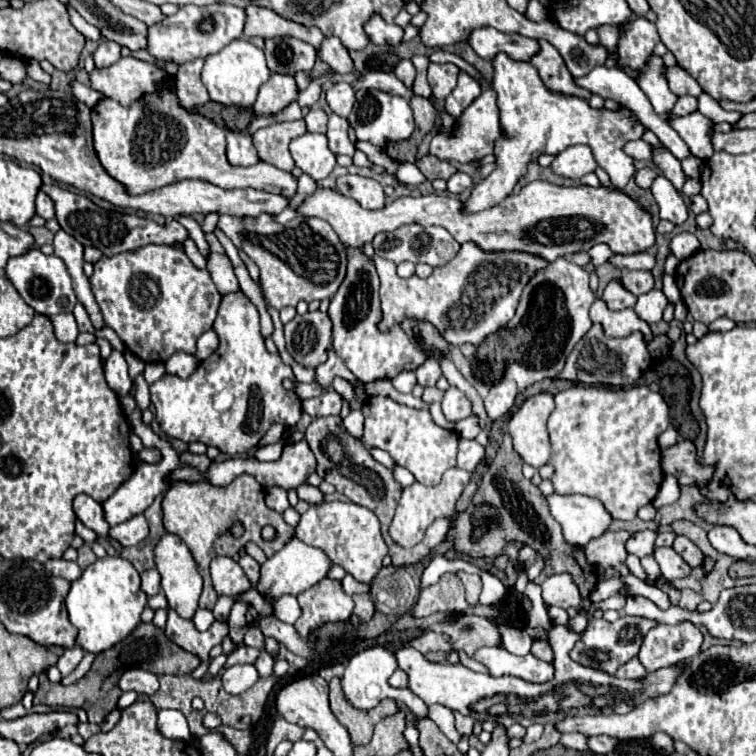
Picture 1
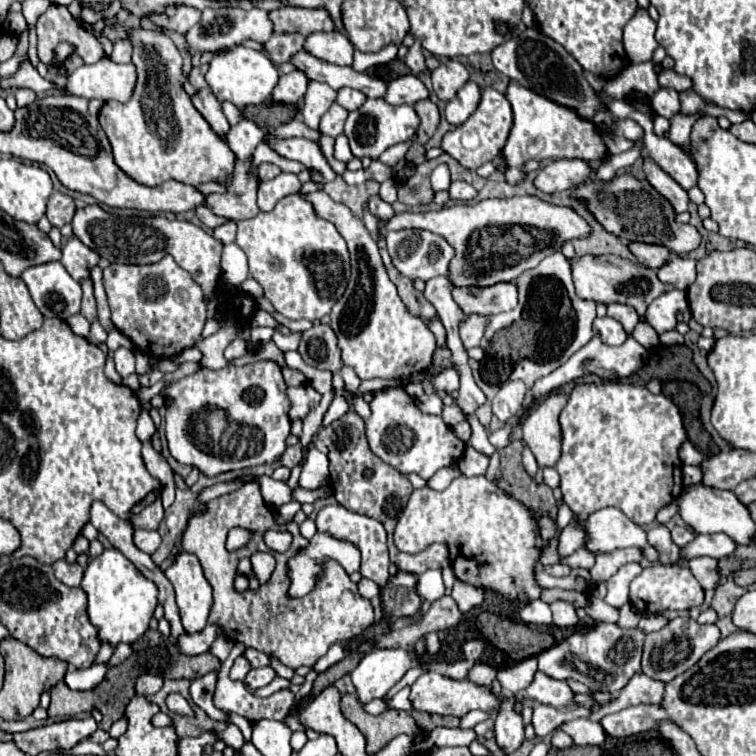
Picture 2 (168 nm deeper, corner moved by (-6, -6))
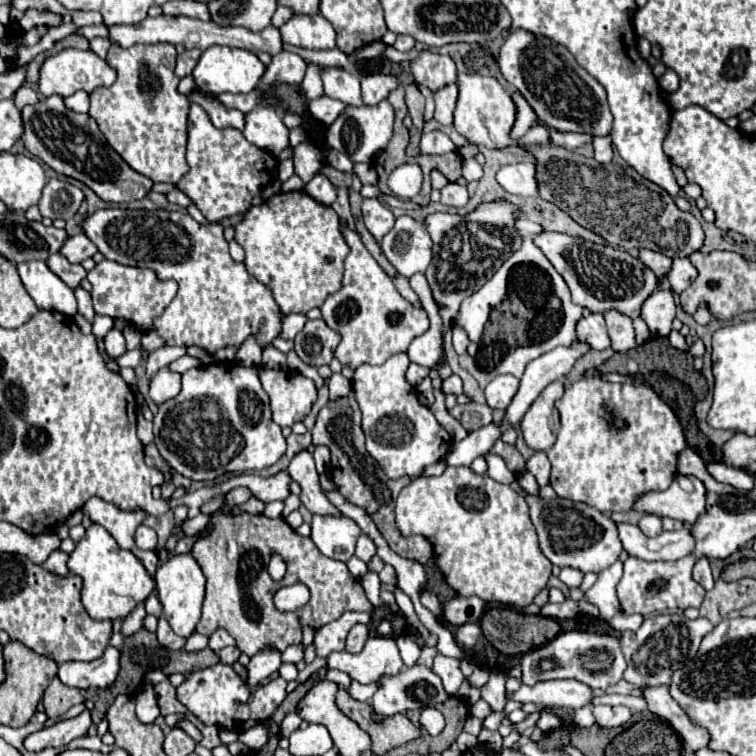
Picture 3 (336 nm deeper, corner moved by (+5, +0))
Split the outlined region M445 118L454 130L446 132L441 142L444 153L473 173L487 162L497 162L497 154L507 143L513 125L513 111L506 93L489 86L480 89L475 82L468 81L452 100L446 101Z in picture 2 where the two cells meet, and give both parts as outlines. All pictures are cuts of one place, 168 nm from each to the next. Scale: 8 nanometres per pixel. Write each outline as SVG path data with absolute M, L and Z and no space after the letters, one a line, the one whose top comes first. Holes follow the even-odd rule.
M468 81L452 100L446 101L445 118L453 127L460 126L475 112L481 98L481 89L475 82Z
M489 86L481 89L479 106L477 106L475 112L463 124L454 127L454 130L446 132L440 146L442 146L444 153L449 154L459 164L474 173L487 162L497 162L497 154L507 143L513 119L511 103L507 100L506 93L501 93Z

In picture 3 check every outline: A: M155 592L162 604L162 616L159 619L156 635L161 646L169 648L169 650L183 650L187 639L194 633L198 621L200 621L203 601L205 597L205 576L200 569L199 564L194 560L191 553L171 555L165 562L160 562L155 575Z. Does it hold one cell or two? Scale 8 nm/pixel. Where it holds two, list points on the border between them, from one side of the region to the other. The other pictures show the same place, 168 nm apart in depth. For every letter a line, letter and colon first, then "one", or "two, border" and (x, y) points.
A: two, border (162, 615), (174, 632), (187, 638)

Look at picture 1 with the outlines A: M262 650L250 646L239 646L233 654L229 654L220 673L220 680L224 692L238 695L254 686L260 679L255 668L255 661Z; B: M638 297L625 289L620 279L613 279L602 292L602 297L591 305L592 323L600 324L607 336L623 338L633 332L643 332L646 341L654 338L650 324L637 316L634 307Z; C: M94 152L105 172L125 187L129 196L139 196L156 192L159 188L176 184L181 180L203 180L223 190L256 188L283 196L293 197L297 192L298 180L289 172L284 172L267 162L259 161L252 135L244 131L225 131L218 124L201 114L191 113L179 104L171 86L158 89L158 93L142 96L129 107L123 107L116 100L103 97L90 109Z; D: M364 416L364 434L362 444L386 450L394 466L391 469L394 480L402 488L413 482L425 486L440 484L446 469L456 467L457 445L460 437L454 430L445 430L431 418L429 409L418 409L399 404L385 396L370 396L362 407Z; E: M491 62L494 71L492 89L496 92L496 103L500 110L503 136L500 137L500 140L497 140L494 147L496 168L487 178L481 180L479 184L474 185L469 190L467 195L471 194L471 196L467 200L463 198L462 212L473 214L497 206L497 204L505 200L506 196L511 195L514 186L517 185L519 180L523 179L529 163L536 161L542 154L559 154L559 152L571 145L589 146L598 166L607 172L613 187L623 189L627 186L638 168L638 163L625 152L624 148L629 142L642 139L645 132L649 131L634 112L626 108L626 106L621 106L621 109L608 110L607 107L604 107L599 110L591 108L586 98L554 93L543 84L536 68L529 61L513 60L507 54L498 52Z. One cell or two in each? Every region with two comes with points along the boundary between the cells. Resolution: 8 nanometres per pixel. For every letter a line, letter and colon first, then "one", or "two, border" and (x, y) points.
A: two, border (253, 665), (251, 663), (243, 663), (224, 667)
B: two, border (601, 297), (613, 310), (633, 307)
C: two, border (226, 131), (225, 155), (233, 166), (247, 166), (259, 161)
D: two, border (394, 463), (402, 465), (416, 480)
E: one

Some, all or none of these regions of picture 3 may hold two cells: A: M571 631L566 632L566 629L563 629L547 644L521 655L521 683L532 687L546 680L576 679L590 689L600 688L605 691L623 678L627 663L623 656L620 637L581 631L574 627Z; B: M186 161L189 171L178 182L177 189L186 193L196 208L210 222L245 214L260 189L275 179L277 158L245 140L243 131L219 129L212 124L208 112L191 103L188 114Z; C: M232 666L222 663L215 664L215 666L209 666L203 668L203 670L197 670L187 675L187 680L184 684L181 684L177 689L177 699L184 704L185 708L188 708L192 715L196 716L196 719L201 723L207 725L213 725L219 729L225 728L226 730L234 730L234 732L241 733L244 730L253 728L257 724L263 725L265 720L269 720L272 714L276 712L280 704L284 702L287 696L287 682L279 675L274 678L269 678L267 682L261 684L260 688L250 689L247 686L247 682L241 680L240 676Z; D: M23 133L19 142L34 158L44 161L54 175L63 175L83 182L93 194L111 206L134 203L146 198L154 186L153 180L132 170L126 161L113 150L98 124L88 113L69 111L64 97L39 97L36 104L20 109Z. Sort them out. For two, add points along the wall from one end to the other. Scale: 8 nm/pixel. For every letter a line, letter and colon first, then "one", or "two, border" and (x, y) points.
A: one
B: one
C: one
D: one

